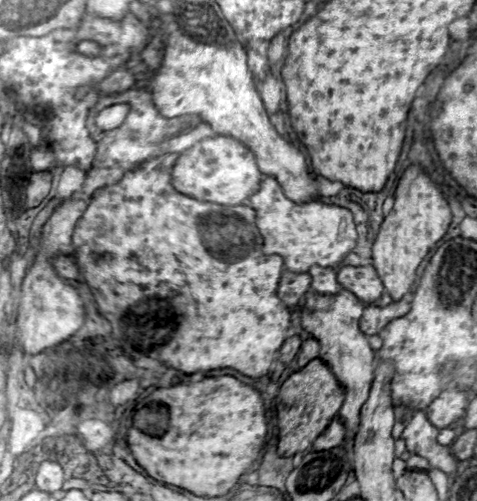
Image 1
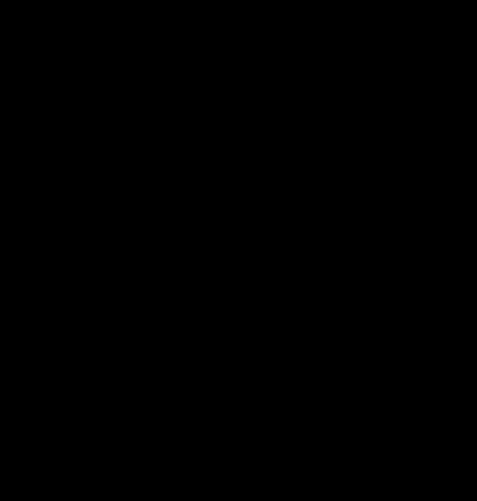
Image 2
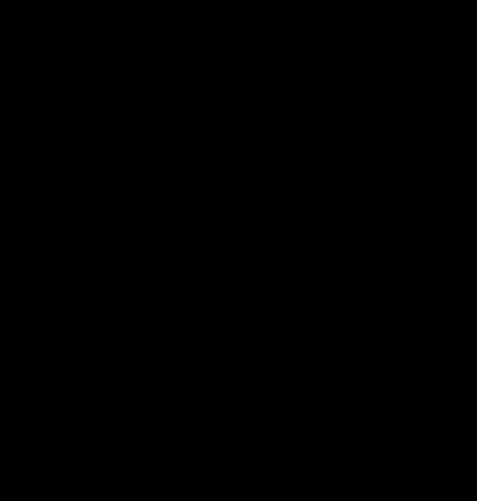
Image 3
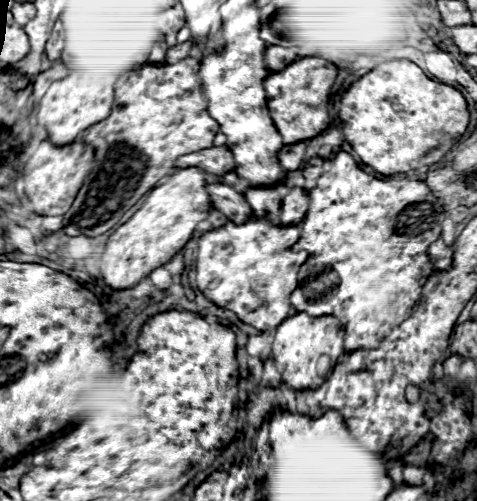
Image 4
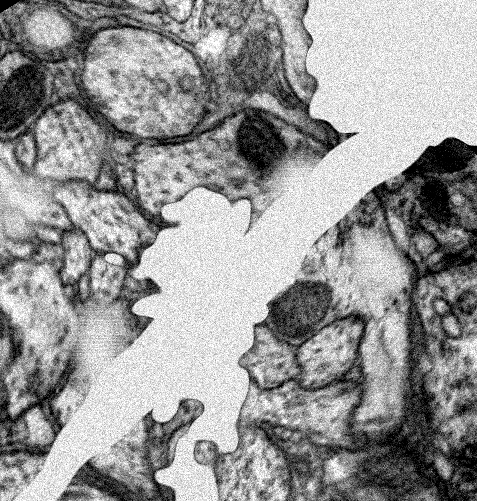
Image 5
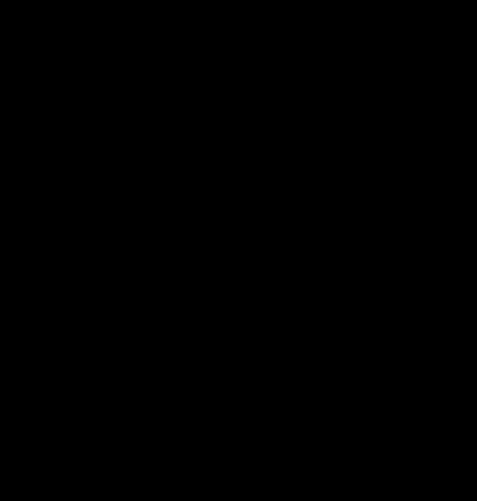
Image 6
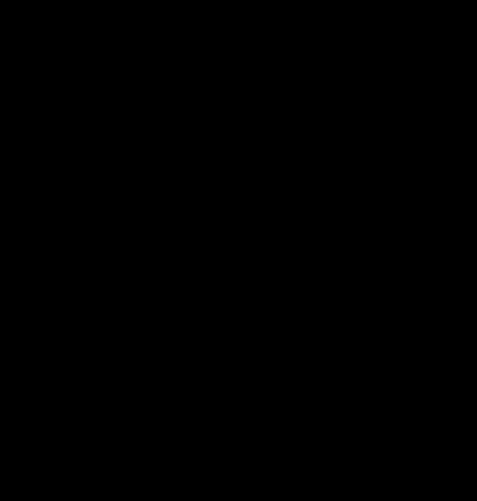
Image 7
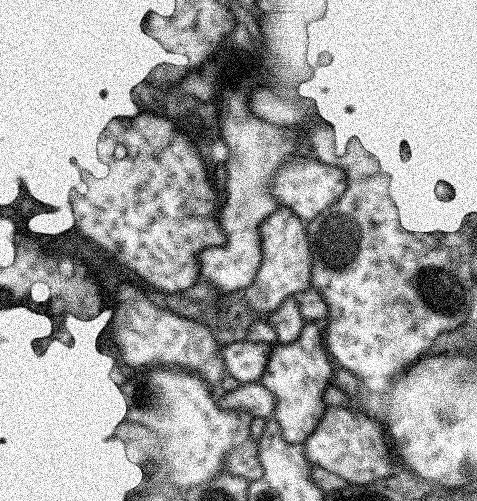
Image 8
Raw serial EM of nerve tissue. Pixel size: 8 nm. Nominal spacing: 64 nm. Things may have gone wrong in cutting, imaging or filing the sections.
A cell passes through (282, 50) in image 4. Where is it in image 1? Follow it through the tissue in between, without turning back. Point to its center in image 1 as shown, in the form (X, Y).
(336, 435)

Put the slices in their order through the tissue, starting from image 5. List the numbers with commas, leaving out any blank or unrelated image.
5, 8, 1, 4

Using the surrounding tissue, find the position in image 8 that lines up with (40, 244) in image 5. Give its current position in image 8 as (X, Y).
(241, 439)

